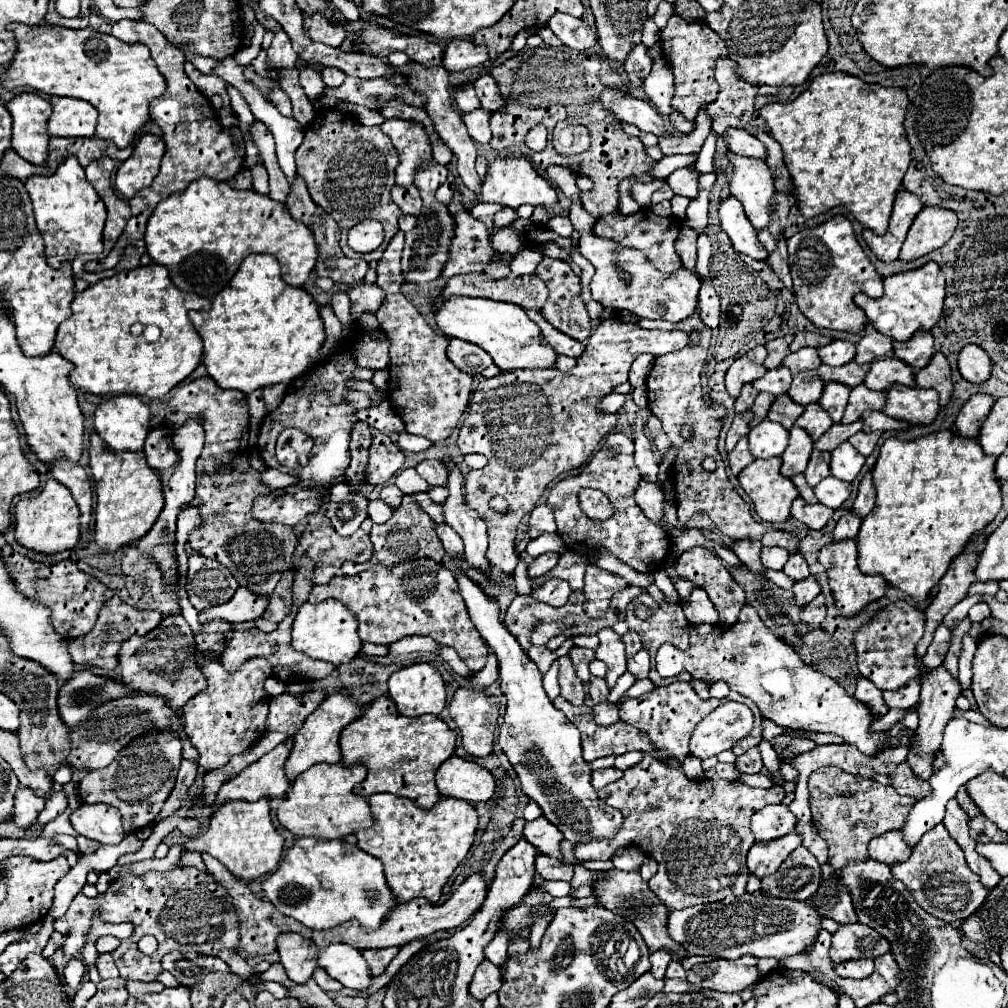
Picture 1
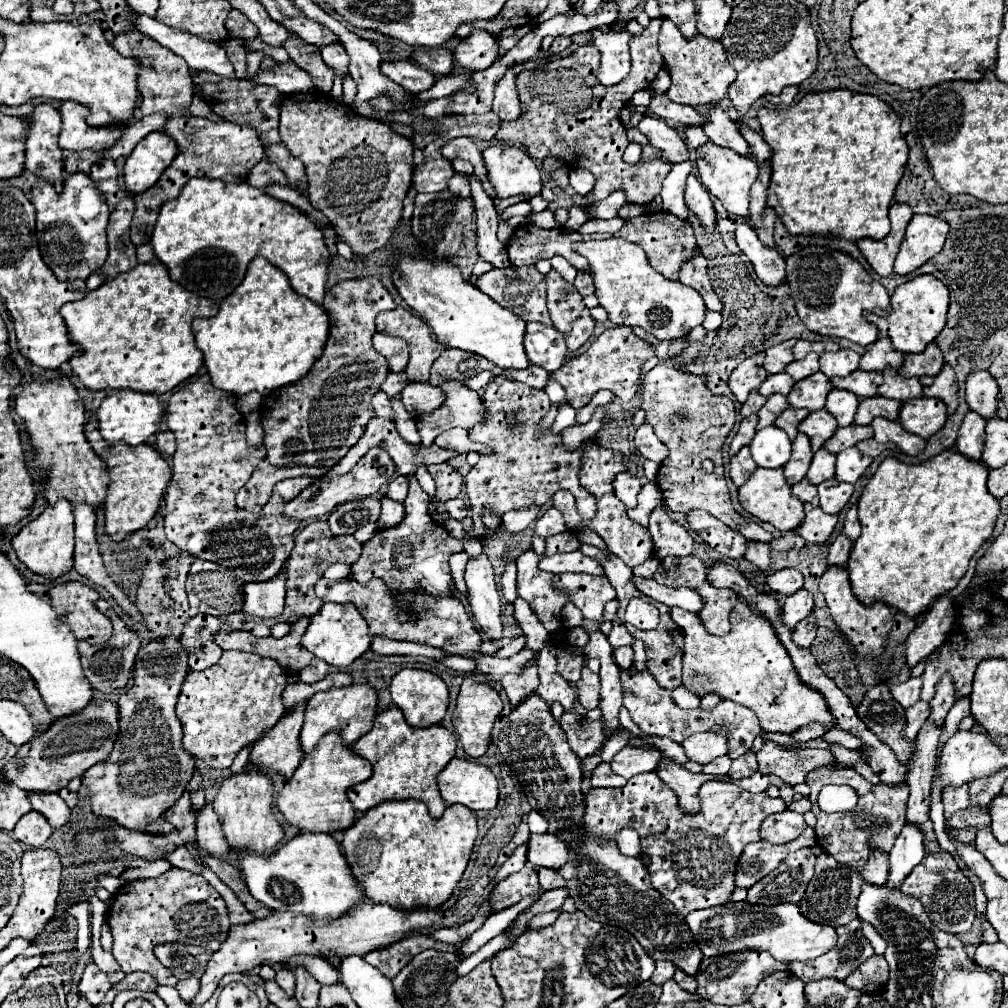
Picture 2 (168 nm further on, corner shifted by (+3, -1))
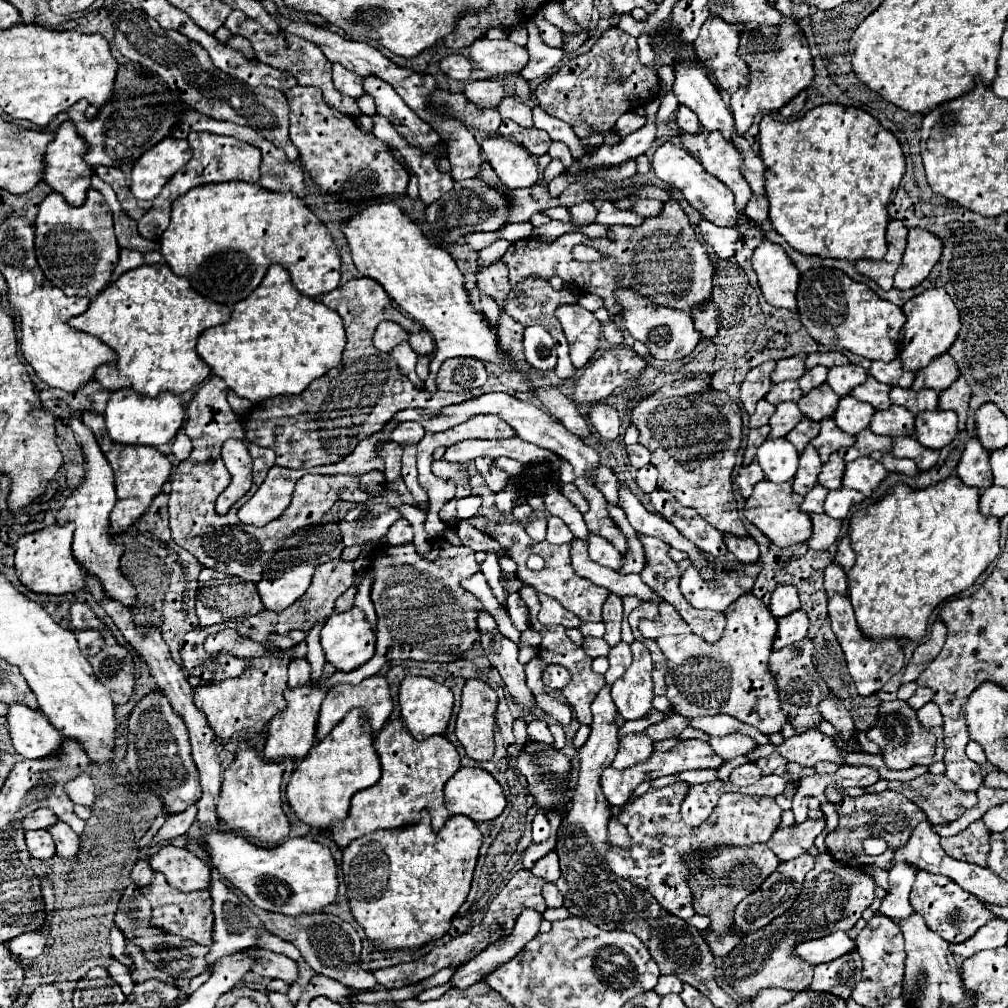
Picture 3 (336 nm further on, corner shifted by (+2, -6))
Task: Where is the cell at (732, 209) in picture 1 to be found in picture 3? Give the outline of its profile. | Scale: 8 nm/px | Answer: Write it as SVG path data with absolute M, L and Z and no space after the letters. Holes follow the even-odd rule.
M763 239L753 253L753 269L759 277L759 287L769 305L797 311L795 295L801 273L787 257L783 247Z

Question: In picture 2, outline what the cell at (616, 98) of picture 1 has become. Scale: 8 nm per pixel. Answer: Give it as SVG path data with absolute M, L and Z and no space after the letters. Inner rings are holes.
M644 114L644 118L638 122L638 130L648 136L652 146L662 150L664 160L668 160L672 164L688 160L690 152L688 152L686 144L682 142L680 134L672 126L668 126L664 120Z

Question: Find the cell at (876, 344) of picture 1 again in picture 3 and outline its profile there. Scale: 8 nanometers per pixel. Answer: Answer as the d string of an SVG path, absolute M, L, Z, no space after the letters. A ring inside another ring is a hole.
M895 359L891 363L881 363L881 361L875 361L871 365L871 371L869 375L873 375L877 381L881 383L889 383L891 387L899 385L899 387L911 387L913 381L915 381L915 375L905 371L903 365L901 365L901 359Z

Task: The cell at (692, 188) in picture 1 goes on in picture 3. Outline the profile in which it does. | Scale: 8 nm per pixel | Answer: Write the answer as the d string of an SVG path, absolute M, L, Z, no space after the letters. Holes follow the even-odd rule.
M701 221L697 225L703 241L717 253L717 257L721 259L729 259L735 255L735 243L739 241L739 233L737 229L729 229L729 227L717 227L711 221Z

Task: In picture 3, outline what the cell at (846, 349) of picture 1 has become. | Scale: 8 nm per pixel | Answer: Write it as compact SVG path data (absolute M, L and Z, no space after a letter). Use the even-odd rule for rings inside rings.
M845 365L845 367L831 367L829 369L829 377L827 383L829 387L839 395L839 397L847 397L851 395L851 391L865 383L867 379L867 371L863 367L857 365Z

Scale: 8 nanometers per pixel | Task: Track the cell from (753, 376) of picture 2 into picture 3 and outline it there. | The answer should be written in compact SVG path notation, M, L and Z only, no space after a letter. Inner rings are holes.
M767 361L755 369L751 369L741 385L741 401L745 405L745 411L751 415L755 411L757 401L765 399L765 395L771 389L771 371L775 369L773 361Z

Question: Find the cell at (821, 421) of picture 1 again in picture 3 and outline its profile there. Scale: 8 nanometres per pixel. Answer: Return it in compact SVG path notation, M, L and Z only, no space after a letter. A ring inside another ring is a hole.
M825 417L825 419L821 421L821 433L811 441L811 445L817 449L821 461L825 463L831 453L839 451L841 447L853 445L853 441L855 441L855 437L849 435L849 433L845 433L845 431L841 431L841 429L835 425L833 417Z

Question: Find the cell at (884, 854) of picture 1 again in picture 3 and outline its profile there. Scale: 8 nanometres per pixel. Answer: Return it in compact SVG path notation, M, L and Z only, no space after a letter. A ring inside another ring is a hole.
M821 853L815 867L807 873L801 895L783 915L775 917L767 927L753 931L737 943L727 955L721 975L739 997L753 997L765 987L783 987L789 991L805 991L813 979L813 965L793 955L795 947L803 941L821 939L833 931L849 931L861 913L875 899L875 883L867 873L837 863L829 853Z

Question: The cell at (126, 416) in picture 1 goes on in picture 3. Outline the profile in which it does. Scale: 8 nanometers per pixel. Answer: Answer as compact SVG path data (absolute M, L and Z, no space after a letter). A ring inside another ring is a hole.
M119 389L107 401L105 421L109 437L117 443L157 447L163 443L171 443L173 437L181 431L185 421L185 407L181 405L181 399L169 391L163 391L157 397L147 397L133 389Z

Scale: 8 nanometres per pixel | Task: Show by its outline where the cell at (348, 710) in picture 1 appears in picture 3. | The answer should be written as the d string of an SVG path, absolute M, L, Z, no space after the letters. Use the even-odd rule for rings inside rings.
M373 675L363 679L359 685L337 685L331 687L329 693L323 699L321 705L321 715L319 715L319 725L317 725L317 739L325 739L329 735L329 731L345 717L345 713L349 713L349 709L359 707L365 709L371 721L371 727L375 733L381 731L381 727L385 725L385 721L389 719L389 715L393 713L393 699L391 699L391 691L389 691L389 683L383 675Z

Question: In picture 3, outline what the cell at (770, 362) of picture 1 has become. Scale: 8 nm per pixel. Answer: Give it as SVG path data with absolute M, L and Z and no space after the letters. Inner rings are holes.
M795 355L789 359L777 361L771 381L781 383L781 381L789 381L789 379L799 379L803 375L805 375L805 359L803 359L803 355Z

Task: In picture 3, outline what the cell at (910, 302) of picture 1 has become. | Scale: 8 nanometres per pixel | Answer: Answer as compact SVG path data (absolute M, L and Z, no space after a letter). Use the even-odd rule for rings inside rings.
M927 289L921 295L909 299L903 305L903 313L907 317L907 323L903 325L903 343L901 343L901 361L905 365L905 371L919 371L927 367L935 357L949 351L949 347L955 343L957 333L961 329L961 317L959 309L955 307L953 299L947 295L945 289Z

